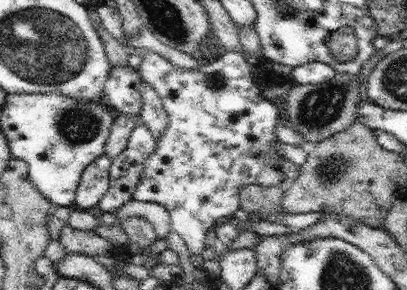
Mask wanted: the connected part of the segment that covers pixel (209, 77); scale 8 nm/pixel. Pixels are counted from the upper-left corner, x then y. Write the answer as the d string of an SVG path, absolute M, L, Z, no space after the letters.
M140 49L140 58L142 58L142 63L136 68L139 72L143 81L152 85L154 91L158 93L158 96L162 99L164 110L168 114L168 120L165 127L165 130L159 136L159 139L156 142L156 149L153 154L148 156L147 162L143 163L143 168L141 168L141 178L140 183L132 189L129 193L129 199L136 201L146 201L146 202L156 202L162 204L167 210L171 218L171 228L176 231L188 246L189 260L192 262L192 265L195 267L195 270L203 267L205 262L202 259L202 252L206 250L206 234L220 221L231 217L240 209L239 204L239 193L244 186L257 185L262 187L278 187L285 186L283 166L281 166L287 159L283 157L283 154L277 150L275 143L279 141L277 138L277 120L278 113L282 109L282 105L278 103L278 106L274 102L266 99L260 95L260 85L254 79L252 74L253 70L250 67L250 64L246 62L244 54L240 52L232 51L222 51L221 53L211 61L206 61L198 71L196 69L180 69L172 62L169 62L167 59L164 59L164 56L152 49Z

